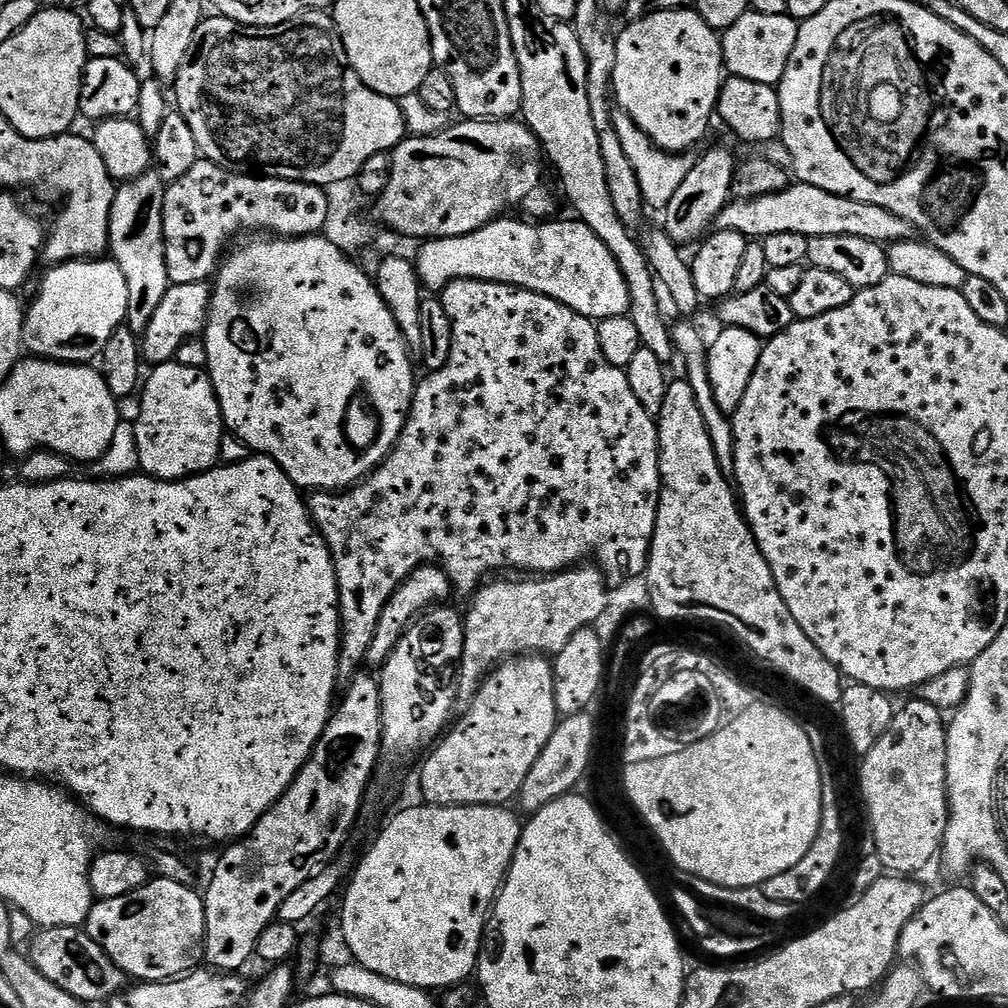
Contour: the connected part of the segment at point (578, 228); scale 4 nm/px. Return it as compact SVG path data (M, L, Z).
M497 218L485 228L465 236L423 241L419 245L420 253L414 257L421 285L440 294L455 280L485 280L554 298L593 322L628 315L626 278L622 278L614 254L606 250L606 242L602 242L590 226L578 218L547 222L508 219Z

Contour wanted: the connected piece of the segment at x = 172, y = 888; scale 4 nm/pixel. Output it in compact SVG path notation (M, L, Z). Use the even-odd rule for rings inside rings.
M163 878L149 879L138 890L130 894L122 894L122 898L96 900L93 903L86 930L106 954L122 971L125 977L136 982L163 982L178 980L181 976L195 972L204 960L204 939L206 938L206 910L204 898L195 887L187 888L178 882L170 882Z

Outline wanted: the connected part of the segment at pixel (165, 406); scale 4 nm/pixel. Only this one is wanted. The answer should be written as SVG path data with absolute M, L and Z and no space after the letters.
M169 362L167 364L158 364L151 369L152 373L147 373L146 379L142 384L142 391L139 393L140 413L134 417L136 425L136 441L138 442L138 458L140 459L139 471L146 476L153 476L155 480L187 480L190 476L199 476L202 472L208 472L211 468L217 467L221 463L220 460L220 443L226 437L226 429L224 427L224 419L220 413L220 403L216 397L216 391L212 385L212 379L208 376L207 371L191 368L188 364L180 364L181 362Z

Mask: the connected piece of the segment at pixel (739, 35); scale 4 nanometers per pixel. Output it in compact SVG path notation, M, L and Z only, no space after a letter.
M749 10L734 22L734 26L723 29L724 66L728 76L746 78L750 82L779 85L782 74L794 54L794 42L798 42L800 21L787 14L762 14Z

